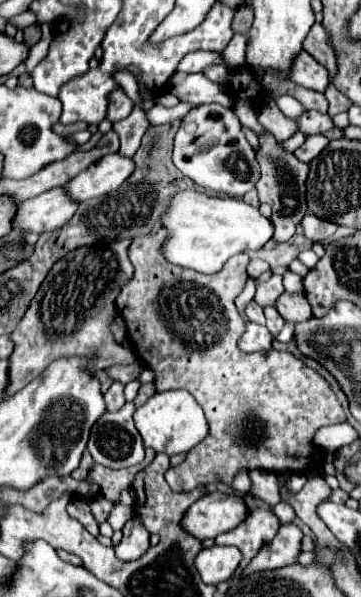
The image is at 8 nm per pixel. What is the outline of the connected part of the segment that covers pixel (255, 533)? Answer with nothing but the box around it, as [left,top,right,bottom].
[215,510,279,578]

